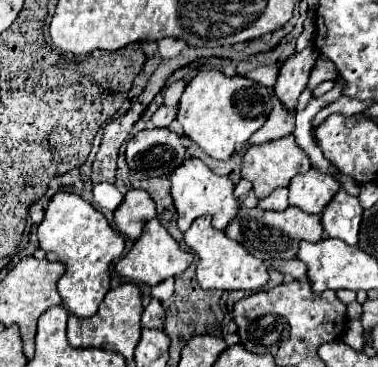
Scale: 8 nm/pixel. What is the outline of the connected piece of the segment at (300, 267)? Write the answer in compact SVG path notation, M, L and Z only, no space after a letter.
M276 260L274 268L280 270L282 274L290 274L292 278L304 278L306 276L306 264L302 264L300 260Z

